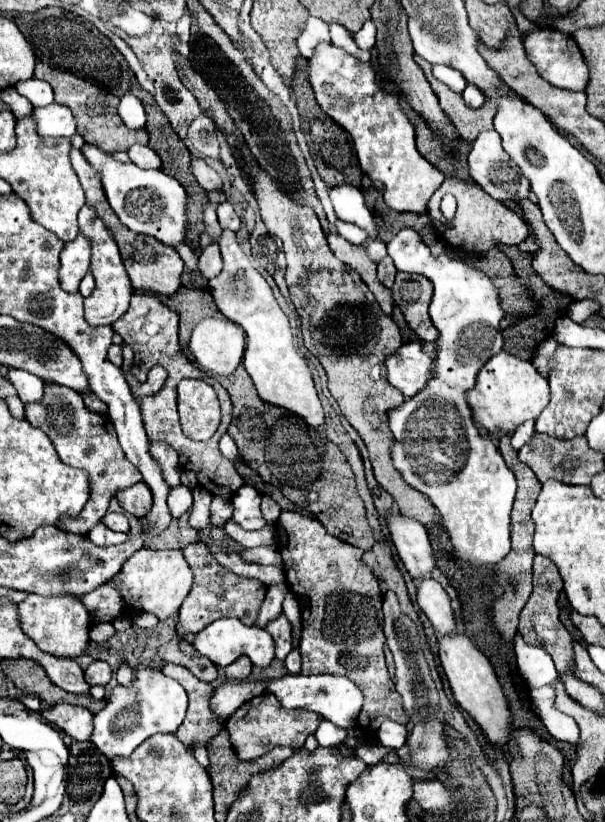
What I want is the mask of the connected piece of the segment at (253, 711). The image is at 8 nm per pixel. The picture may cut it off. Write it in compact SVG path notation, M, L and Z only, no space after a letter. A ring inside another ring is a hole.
M264 693L264 695L258 695L254 699L246 701L226 721L226 729L230 733L230 741L232 741L236 755L242 761L250 761L250 759L262 757L276 745L288 745L292 749L300 749L304 745L306 737L316 731L318 721L320 721L320 717L316 713L305 709L284 709L276 697L272 697L270 693Z

